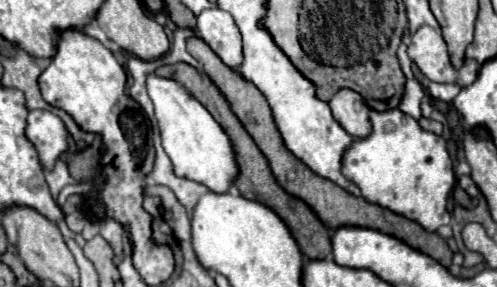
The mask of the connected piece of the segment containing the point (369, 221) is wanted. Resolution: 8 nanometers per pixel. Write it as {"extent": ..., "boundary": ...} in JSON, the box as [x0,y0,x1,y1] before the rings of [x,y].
{"extent":[186,38,452,266],"boundary":[[[188,38],[186,40],[186,50],[202,64],[204,72],[212,78],[212,82],[220,88],[220,92],[226,96],[232,112],[238,116],[238,120],[244,124],[244,128],[248,130],[248,134],[256,140],[258,148],[264,152],[264,156],[270,162],[270,168],[276,176],[276,180],[280,180],[280,186],[286,192],[292,192],[292,196],[300,196],[314,212],[316,216],[320,216],[320,220],[330,228],[336,230],[338,226],[362,226],[362,228],[374,228],[380,230],[384,234],[390,234],[398,240],[404,240],[408,246],[426,252],[428,256],[432,256],[434,260],[438,260],[442,266],[450,266],[452,262],[452,250],[448,248],[446,240],[442,240],[436,232],[428,232],[424,230],[418,222],[408,220],[400,214],[390,212],[388,208],[382,208],[378,204],[372,204],[368,200],[364,200],[362,196],[352,196],[350,192],[346,192],[344,188],[332,184],[330,180],[324,180],[320,176],[316,176],[306,164],[302,164],[296,156],[292,156],[292,152],[288,152],[288,148],[282,142],[282,136],[274,124],[272,112],[268,108],[268,102],[264,100],[264,96],[260,96],[260,90],[246,80],[240,72],[232,70],[230,66],[226,66],[214,52],[212,48],[202,40],[202,38]]]}

